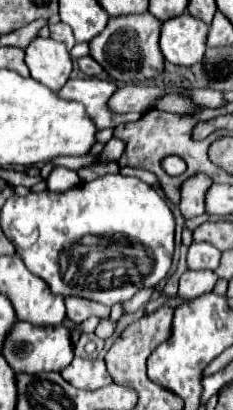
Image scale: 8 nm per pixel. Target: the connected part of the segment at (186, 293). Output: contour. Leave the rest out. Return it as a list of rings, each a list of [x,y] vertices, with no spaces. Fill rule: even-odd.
[[[187,270],[179,282],[179,296],[185,300],[197,298],[213,290],[217,282],[217,274],[211,270]]]

